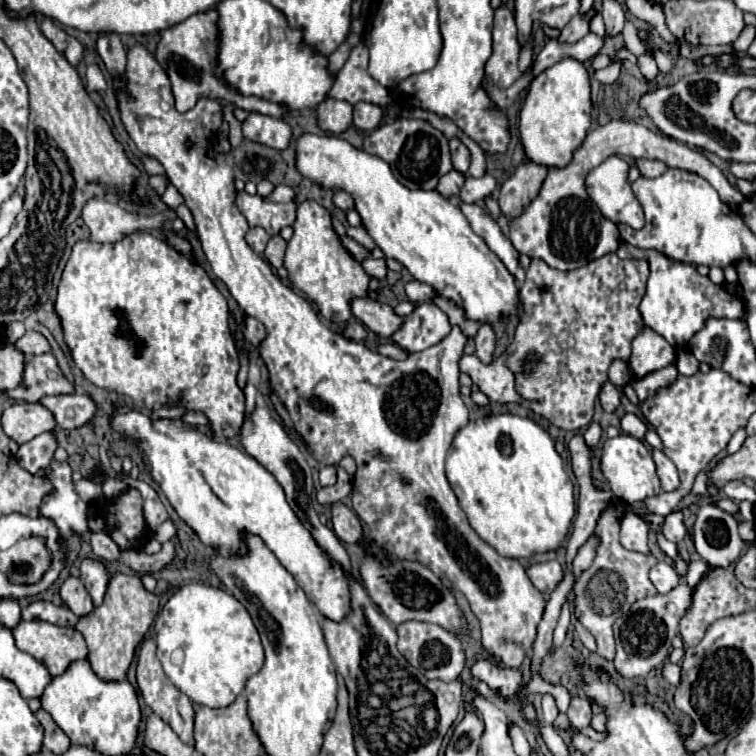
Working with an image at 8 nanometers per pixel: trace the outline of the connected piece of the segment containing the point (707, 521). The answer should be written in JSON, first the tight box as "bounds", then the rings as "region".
{"bounds":[694,504,750,568],"region":[[[716,504],[700,506],[694,524],[694,546],[712,568],[728,568],[750,546],[738,534],[738,522]]]}

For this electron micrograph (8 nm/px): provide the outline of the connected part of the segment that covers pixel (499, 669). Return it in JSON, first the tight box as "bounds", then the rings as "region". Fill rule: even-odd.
{"bounds":[472,660,522,698],"region":[[[480,660],[472,666],[472,674],[480,680],[484,680],[490,688],[494,688],[502,696],[516,698],[520,686],[522,686],[522,676],[514,668],[506,668],[502,664],[490,664],[486,660]]]}

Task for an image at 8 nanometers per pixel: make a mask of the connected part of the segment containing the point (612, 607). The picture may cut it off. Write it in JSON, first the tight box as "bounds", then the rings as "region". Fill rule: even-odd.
{"bounds":[574,498,656,660],"region":[[[616,498],[616,504],[612,502],[602,512],[598,526],[596,526],[596,534],[602,538],[602,546],[598,548],[596,560],[586,572],[582,572],[582,576],[574,584],[574,592],[576,592],[574,616],[596,638],[598,654],[606,660],[612,660],[616,656],[616,644],[614,644],[614,634],[612,634],[612,624],[616,622],[616,618],[626,614],[636,600],[656,594],[656,588],[648,578],[648,572],[656,564],[656,558],[652,554],[646,556],[646,554],[630,552],[618,542],[622,516],[624,516],[624,502]],[[590,586],[592,586],[592,596],[590,596]]]}

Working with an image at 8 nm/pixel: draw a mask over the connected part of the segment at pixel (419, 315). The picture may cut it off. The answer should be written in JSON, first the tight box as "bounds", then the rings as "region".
{"bounds":[390,302,450,352],"region":[[[422,302],[406,316],[404,326],[390,340],[406,352],[420,352],[438,344],[450,334],[450,328],[448,316],[434,302]]]}

